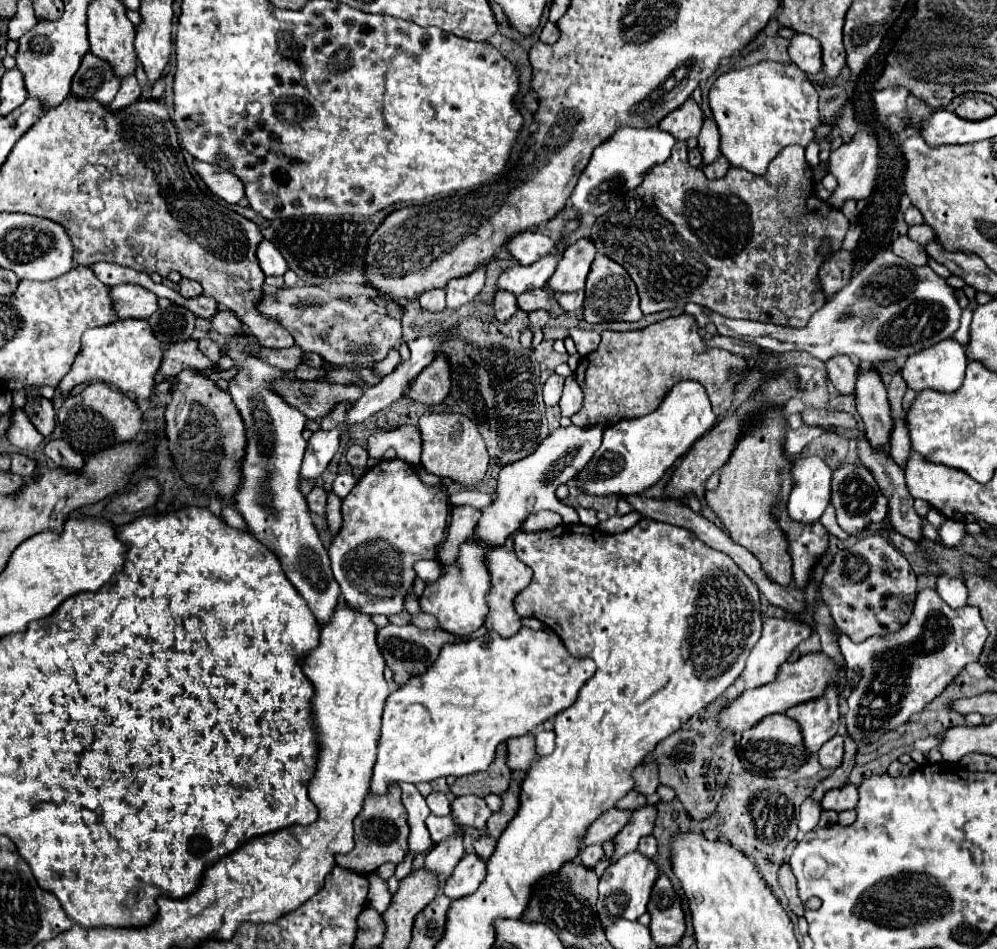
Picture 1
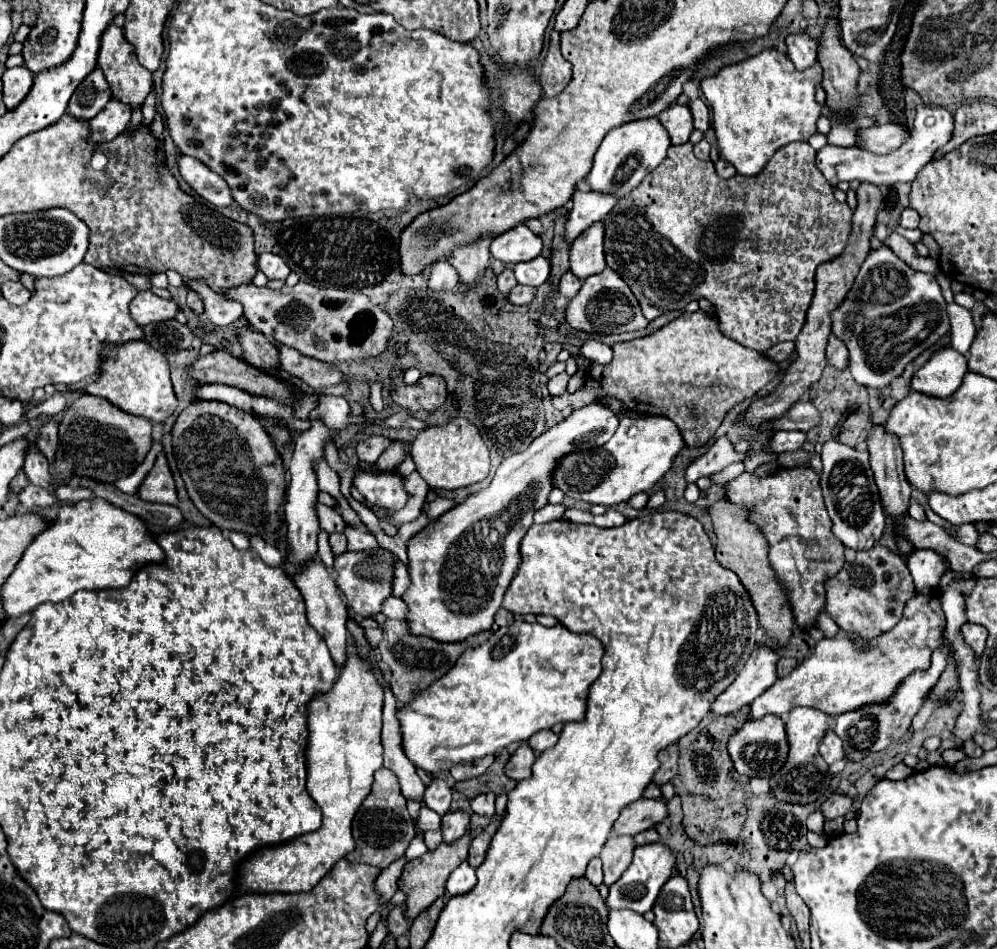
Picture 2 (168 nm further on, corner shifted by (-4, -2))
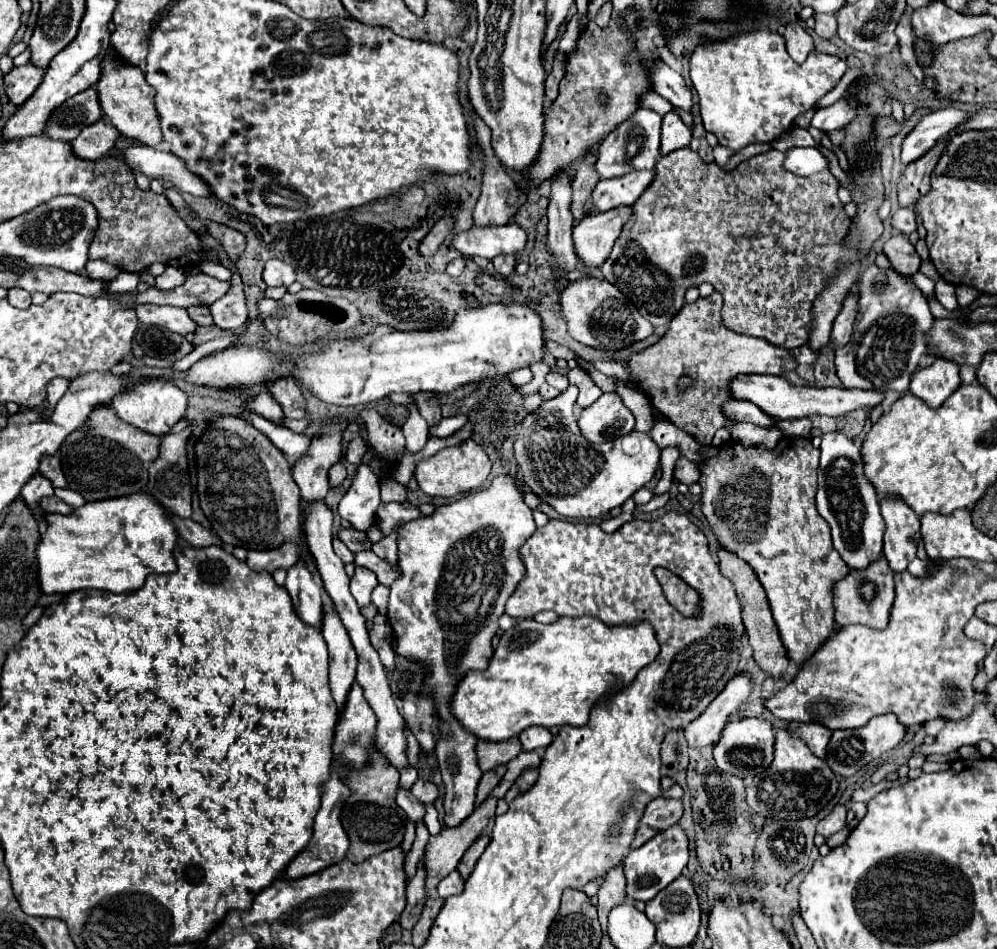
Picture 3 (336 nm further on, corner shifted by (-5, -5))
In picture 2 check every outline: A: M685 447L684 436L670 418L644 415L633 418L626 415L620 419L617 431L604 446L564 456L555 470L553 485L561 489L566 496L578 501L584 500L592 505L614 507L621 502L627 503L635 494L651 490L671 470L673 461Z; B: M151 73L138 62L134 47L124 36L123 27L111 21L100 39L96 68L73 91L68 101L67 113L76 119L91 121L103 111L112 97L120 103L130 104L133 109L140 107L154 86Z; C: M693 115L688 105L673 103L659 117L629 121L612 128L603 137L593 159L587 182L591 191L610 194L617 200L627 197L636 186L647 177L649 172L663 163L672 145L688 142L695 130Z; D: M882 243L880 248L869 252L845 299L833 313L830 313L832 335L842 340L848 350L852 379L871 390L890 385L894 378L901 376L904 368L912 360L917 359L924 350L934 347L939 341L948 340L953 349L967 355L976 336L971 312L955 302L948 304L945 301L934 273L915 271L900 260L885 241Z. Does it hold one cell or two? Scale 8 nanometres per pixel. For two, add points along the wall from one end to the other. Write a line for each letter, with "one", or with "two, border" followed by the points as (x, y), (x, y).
A: one
B: two, border (97, 64), (110, 86), (112, 96)
C: two, border (658, 117), (658, 121), (670, 138), (671, 145)
D: two, border (947, 303), (946, 311), (950, 324), (948, 340)

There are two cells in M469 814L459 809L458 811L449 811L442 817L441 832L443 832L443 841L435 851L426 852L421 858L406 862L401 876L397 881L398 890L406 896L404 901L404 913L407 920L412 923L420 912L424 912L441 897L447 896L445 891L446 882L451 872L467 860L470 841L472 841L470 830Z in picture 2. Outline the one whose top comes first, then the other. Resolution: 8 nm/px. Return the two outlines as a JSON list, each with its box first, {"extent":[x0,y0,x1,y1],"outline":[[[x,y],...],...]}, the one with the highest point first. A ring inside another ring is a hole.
[{"extent":[441,809,470,844],"outline":[[[459,809],[458,811],[449,811],[442,817],[441,832],[443,832],[444,844],[454,844],[470,831],[469,814]]]},{"extent":[397,833,472,923],"outline":[[[467,833],[459,841],[455,841],[454,844],[444,844],[444,842],[441,842],[435,851],[426,852],[421,858],[406,862],[397,885],[398,890],[401,890],[406,896],[403,907],[407,920],[410,923],[415,920],[416,916],[419,916],[420,912],[427,910],[435,900],[447,896],[445,891],[446,882],[451,872],[459,864],[467,860],[470,841],[472,841],[471,835]]]}]

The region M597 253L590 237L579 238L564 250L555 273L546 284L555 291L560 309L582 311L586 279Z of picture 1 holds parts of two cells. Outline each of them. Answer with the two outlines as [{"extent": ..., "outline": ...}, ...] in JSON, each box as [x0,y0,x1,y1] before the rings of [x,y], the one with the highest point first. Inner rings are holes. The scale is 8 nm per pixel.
[{"extent":[546,237,597,296],"outline":[[[590,237],[579,238],[575,244],[564,250],[555,273],[546,285],[555,291],[556,296],[563,292],[573,293],[584,289],[597,253],[594,240]]]},{"extent":[557,289,584,311],"outline":[[[584,289],[575,290],[573,293],[563,292],[562,294],[558,294],[557,297],[560,309],[564,311],[576,311],[576,310],[582,311],[584,300]]]}]

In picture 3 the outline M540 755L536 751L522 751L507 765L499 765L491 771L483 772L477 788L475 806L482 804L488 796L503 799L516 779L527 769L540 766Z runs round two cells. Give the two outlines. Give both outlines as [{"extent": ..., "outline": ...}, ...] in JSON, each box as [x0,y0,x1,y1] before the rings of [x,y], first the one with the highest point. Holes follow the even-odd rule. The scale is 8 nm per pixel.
[{"extent":[491,751,540,800],"outline":[[[536,751],[520,752],[515,759],[507,763],[506,773],[504,773],[498,786],[492,790],[491,797],[496,797],[496,800],[503,799],[516,779],[522,775],[522,772],[527,771],[527,769],[537,769],[540,762],[540,755]]]},{"extent":[475,765,507,806],"outline":[[[499,765],[491,769],[491,771],[483,772],[477,788],[475,806],[482,804],[488,796],[491,796],[492,790],[498,786],[504,773],[506,773],[507,765]]]}]

